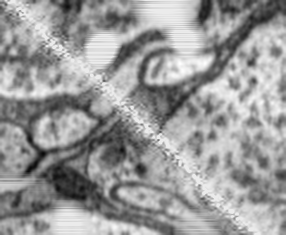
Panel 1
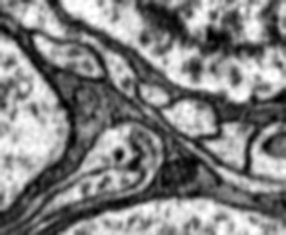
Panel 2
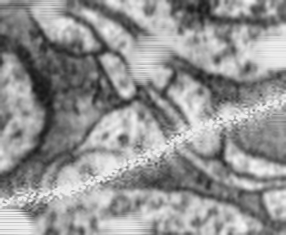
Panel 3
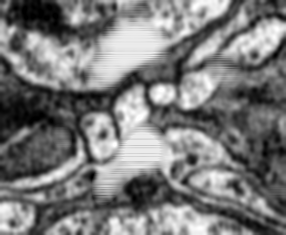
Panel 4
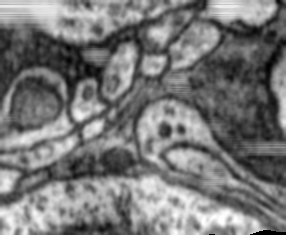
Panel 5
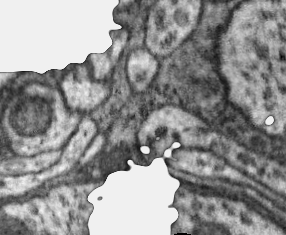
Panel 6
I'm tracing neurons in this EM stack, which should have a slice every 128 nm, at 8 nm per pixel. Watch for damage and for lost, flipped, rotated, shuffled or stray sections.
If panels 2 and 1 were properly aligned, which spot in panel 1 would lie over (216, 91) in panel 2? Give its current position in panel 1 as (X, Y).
(55, 93)

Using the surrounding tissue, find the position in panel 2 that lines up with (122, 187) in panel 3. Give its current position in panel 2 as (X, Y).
(136, 199)

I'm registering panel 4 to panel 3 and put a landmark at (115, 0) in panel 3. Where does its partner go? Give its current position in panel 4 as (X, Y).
(197, 22)

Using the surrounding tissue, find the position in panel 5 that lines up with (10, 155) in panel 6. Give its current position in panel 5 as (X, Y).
(12, 140)

